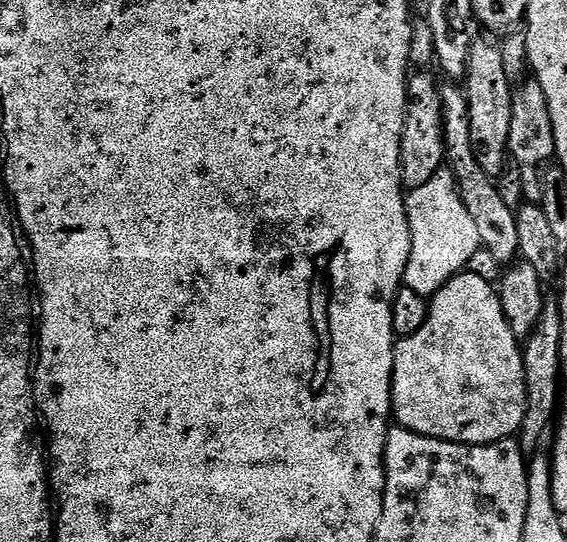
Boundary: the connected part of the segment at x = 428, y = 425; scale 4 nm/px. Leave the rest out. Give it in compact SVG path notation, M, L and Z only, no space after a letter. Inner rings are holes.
M461 272L433 294L425 322L413 335L401 337L394 350L392 413L405 430L427 438L485 446L519 435L526 416L524 355L502 312L497 287L480 274Z

